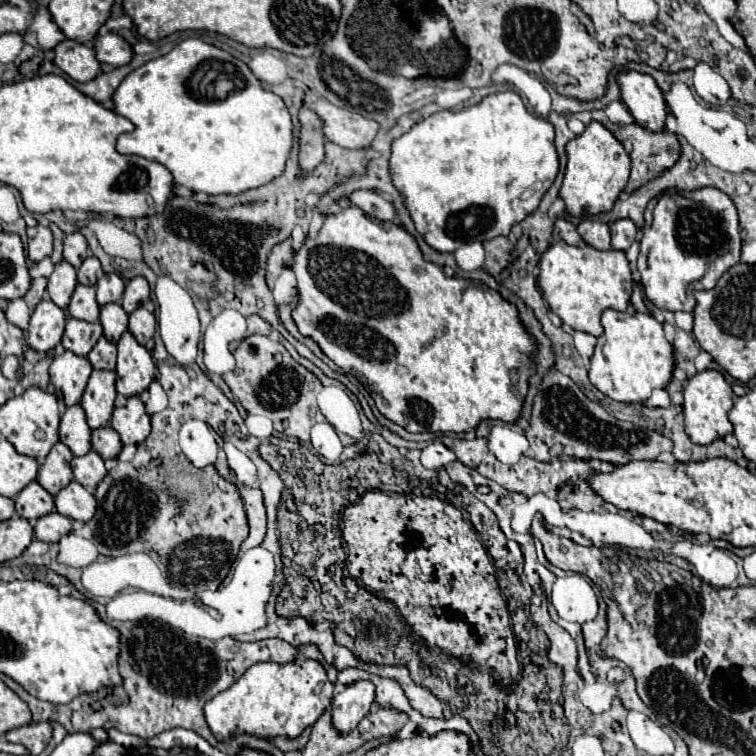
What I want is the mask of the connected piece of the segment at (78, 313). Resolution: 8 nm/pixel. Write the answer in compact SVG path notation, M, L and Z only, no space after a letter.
M76 285L72 301L70 301L70 317L82 319L82 321L98 321L100 317L100 305L96 301L96 289L90 285Z

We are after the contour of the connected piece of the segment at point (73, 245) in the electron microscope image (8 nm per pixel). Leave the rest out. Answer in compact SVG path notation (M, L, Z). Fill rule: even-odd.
M78 231L64 237L64 259L74 267L80 267L82 261L88 257L88 243L86 237Z

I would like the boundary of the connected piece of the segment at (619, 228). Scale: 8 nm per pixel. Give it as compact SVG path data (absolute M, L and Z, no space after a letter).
M618 219L610 225L612 231L612 247L626 251L636 239L636 225L632 219Z

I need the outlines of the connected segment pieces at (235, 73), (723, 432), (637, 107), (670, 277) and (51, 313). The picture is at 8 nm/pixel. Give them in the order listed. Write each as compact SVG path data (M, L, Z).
M196 37L178 43L168 55L132 71L116 89L114 103L114 111L136 125L132 133L118 137L118 151L160 161L172 171L174 183L198 193L236 195L280 177L294 143L294 123L284 99L264 89L244 61Z
M706 369L702 373L696 373L694 377L688 379L684 387L684 427L692 443L698 445L708 445L716 439L726 437L732 433L732 423L728 421L728 411L732 407L732 387L724 379L724 375L716 369Z
M622 69L616 75L616 81L620 87L622 103L628 107L636 123L650 131L662 131L666 117L666 101L656 81L650 75L632 69Z
M702 187L702 189L688 191L686 193L688 199L682 193L686 193L686 191L666 191L664 195L658 197L658 201L656 199L652 201L654 209L652 209L652 203L648 205L644 237L640 241L640 252L637 259L641 284L646 289L648 299L656 307L670 309L670 311L692 311L696 305L696 299L694 299L694 295L688 293L688 285L706 273L706 267L710 265L710 261L724 255L726 251L740 251L740 243L742 243L738 213L736 213L732 199L726 193L722 193L716 187Z
M50 299L40 301L30 317L30 327L28 327L30 347L40 353L54 349L62 341L66 321L68 313L60 309L54 301Z

